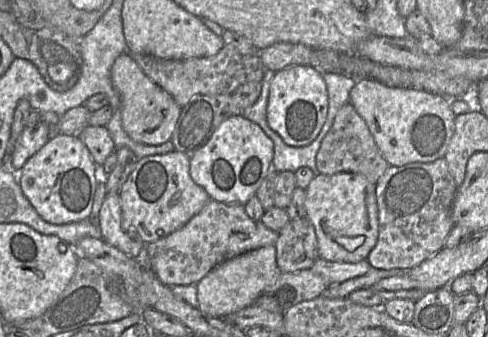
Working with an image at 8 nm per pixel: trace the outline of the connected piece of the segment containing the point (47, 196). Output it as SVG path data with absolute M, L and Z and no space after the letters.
M53 132L47 143L31 156L17 174L19 186L38 215L54 225L75 223L88 219L98 182L104 182L102 168L93 161L89 150L76 135Z

